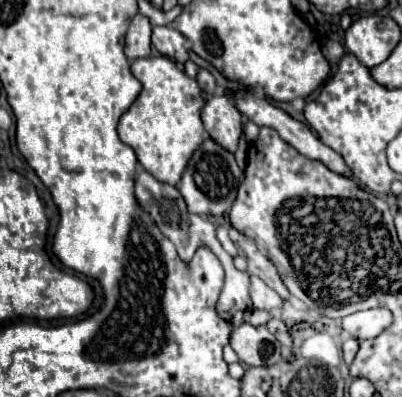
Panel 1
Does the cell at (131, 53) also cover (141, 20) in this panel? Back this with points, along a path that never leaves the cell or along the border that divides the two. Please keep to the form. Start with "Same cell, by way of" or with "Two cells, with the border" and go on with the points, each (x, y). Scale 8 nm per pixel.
Same cell, by way of (139, 48)

